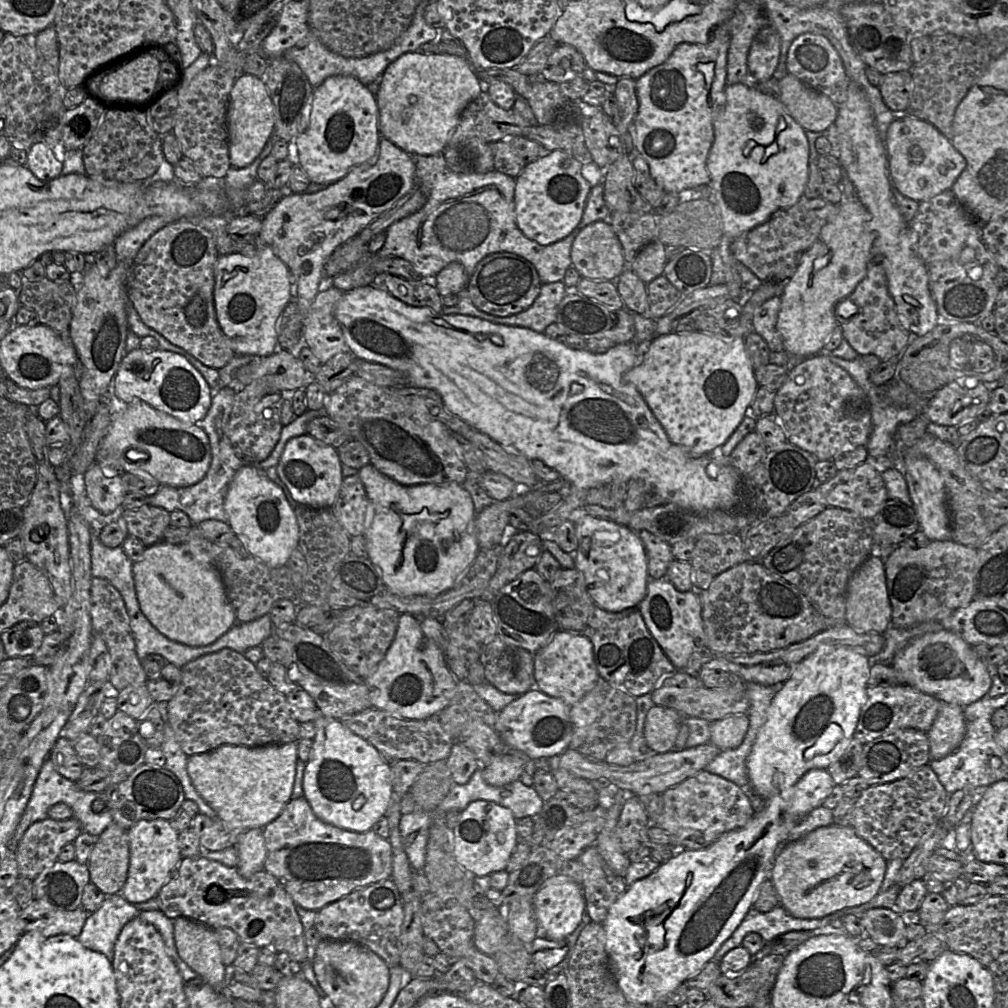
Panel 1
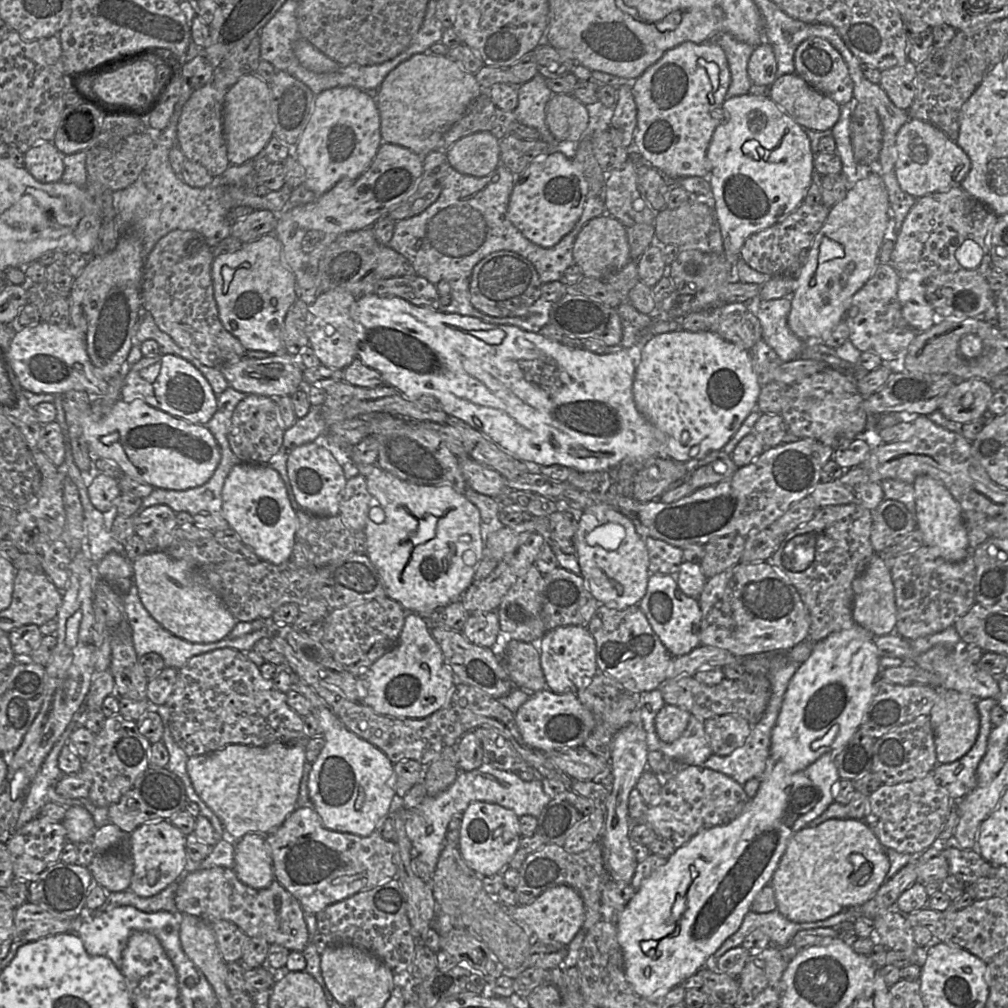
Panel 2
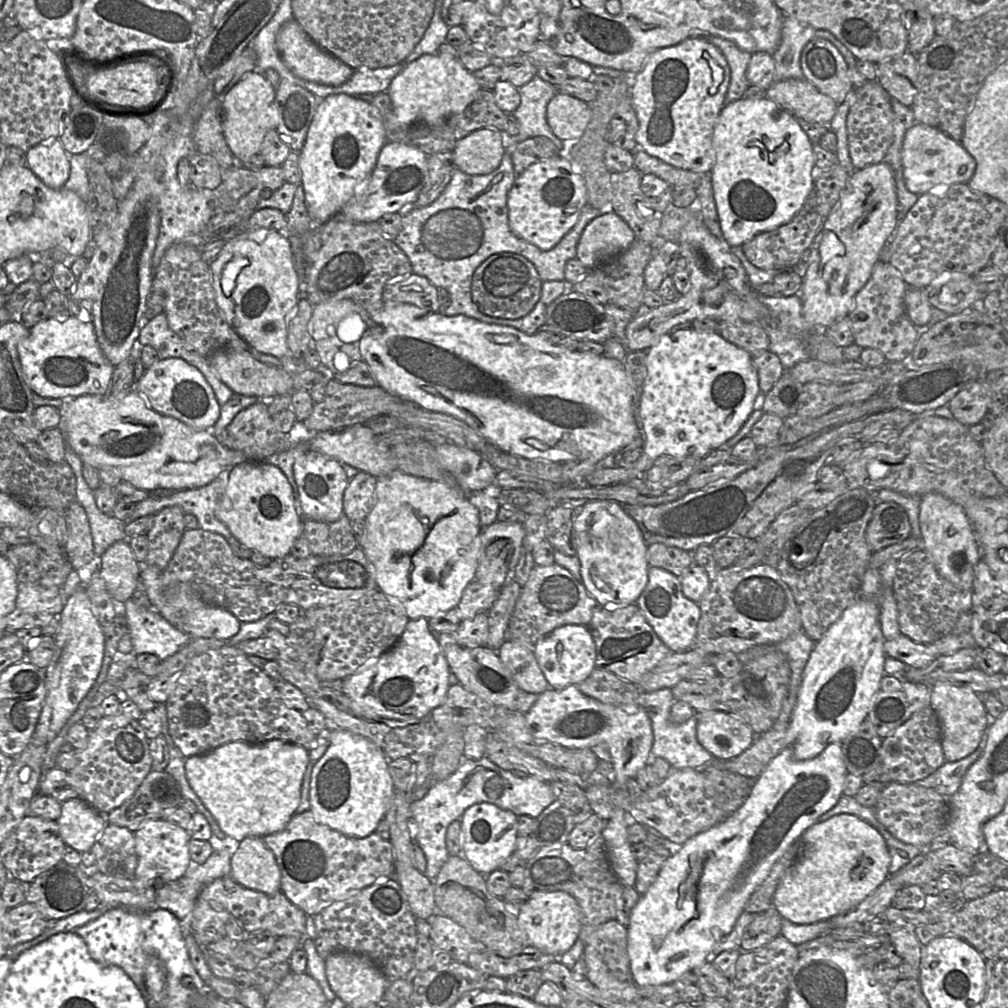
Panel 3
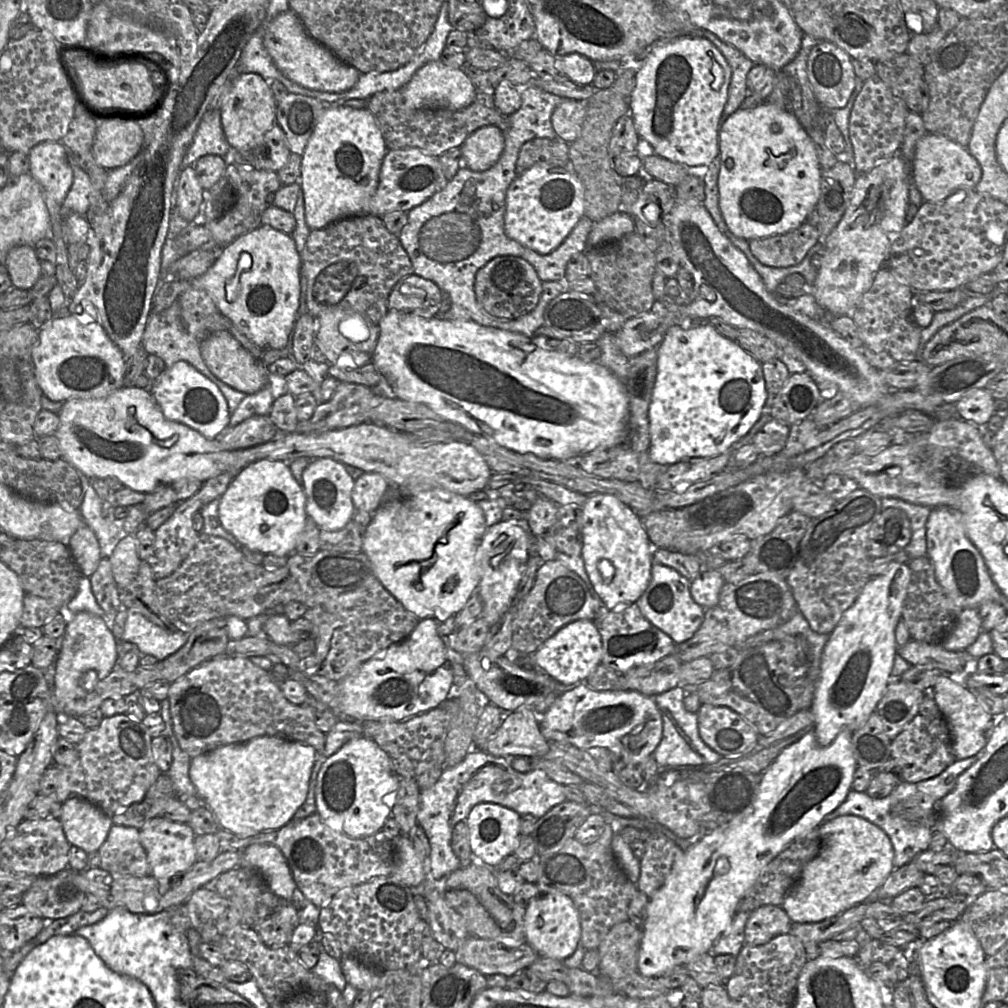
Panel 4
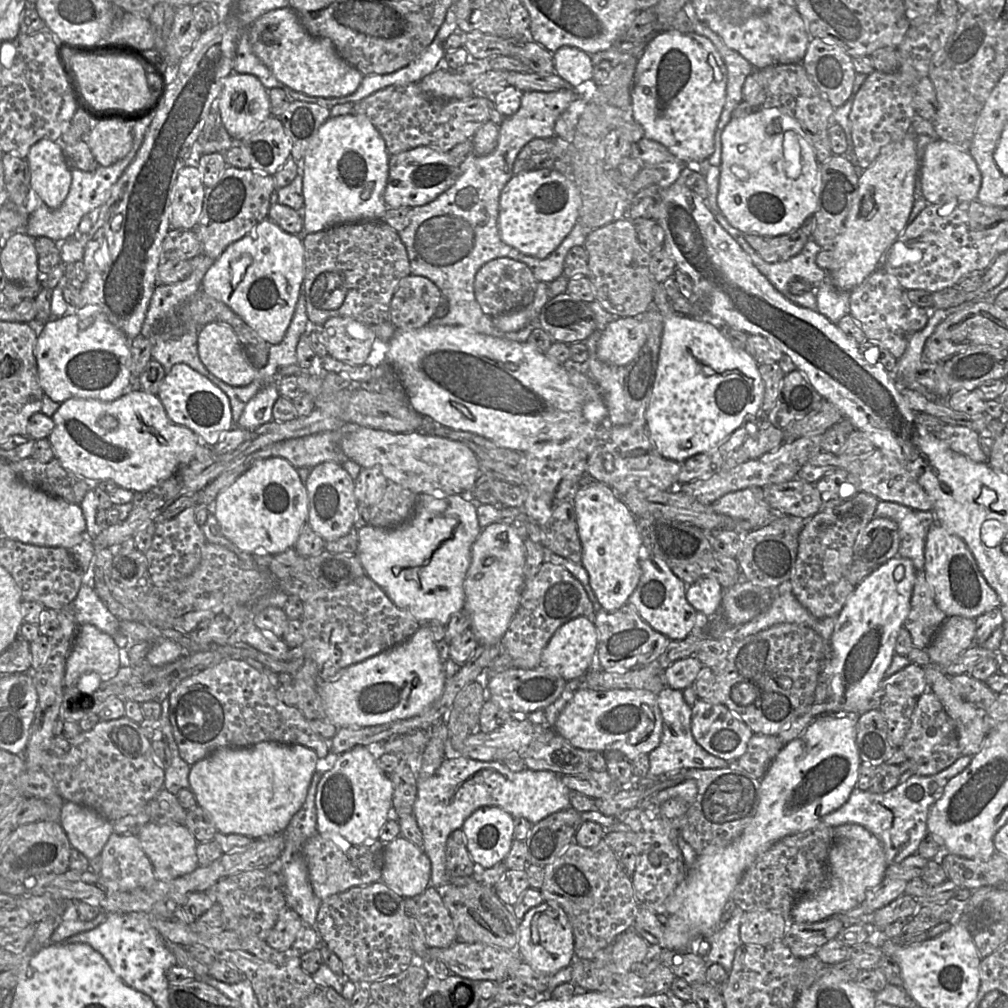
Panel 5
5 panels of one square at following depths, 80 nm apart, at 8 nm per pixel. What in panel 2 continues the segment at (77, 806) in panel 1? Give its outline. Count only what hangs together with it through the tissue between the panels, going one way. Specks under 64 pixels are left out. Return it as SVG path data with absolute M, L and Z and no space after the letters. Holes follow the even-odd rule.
M84 704L83 706L77 711L70 721L69 725L66 727L58 741L54 744L51 751L45 758L44 762L42 763L35 779L32 781L31 785L28 788L27 796L25 798L25 802L20 810L19 816L15 823L15 830L24 826L27 822L31 821L32 819L39 816L40 810L42 807L47 803L57 803L65 806L66 808L71 806L82 806L84 807L93 817L95 827L97 829L103 827L104 825L110 823L108 818L108 808L105 807L97 807L91 803L88 798L79 798L79 799L70 799L59 795L56 792L56 784L62 778L63 774L62 771L58 767L58 757L61 752L62 747L69 741L69 737L73 730L82 725L83 721L85 720L85 715L87 711L85 710Z

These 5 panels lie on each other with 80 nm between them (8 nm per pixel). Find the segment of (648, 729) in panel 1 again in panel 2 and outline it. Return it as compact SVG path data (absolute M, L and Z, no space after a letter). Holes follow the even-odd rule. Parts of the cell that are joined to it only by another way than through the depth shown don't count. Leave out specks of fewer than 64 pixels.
M666 705L655 717L655 731L659 739L665 743L676 741L685 731L691 714L677 706Z

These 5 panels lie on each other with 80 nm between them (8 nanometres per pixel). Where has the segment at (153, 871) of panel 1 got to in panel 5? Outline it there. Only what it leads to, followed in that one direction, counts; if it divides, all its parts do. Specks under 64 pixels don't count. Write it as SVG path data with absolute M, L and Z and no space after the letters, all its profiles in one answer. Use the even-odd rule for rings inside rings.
M149 822L137 837L141 848L151 861L157 880L169 881L191 873L199 866L196 854L198 842L185 825Z

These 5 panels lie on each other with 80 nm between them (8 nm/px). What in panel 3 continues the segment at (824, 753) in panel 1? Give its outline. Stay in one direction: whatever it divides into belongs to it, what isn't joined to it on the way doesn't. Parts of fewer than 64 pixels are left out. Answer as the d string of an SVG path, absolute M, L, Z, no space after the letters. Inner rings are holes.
M858 598L848 607L842 616L833 623L820 641L815 642L801 630L776 647L787 658L791 669L791 682L788 692L797 692L797 702L789 720L789 726L795 728L795 741L791 745L796 760L804 761L817 757L832 743L842 743L856 733L872 708L873 701L884 676L886 641L879 621L880 609L877 600Z

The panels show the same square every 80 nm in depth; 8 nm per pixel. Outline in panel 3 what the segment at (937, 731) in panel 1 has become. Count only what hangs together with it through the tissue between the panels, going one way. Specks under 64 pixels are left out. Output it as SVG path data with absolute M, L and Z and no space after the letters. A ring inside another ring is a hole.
M936 682L931 687L930 706L935 711L942 729L942 749L946 762L958 761L973 753L990 724L981 695L969 687Z

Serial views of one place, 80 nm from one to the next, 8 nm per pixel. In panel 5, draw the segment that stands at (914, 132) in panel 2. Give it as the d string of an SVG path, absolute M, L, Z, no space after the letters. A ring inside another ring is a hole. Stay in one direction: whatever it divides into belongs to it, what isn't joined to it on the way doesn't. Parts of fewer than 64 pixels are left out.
M938 139L925 148L920 168L923 197L928 203L940 204L950 200L969 202L977 200L981 173L969 152L945 140Z

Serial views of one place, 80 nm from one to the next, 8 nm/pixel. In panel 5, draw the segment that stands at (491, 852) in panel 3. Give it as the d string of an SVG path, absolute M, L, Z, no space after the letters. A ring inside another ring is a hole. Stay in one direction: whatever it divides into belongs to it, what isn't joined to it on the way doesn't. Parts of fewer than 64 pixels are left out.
M484 807L473 812L461 829L473 862L487 869L503 862L508 855L514 818L501 808Z

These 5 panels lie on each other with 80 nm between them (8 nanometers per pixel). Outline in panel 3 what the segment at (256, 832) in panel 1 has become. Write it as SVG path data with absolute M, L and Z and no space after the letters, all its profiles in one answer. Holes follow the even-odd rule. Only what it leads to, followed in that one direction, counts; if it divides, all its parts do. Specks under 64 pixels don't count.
M247 837L231 858L231 878L240 885L265 894L281 891L281 872L263 837Z

